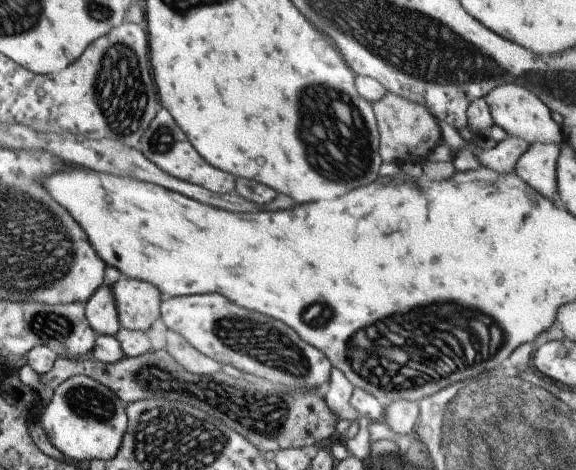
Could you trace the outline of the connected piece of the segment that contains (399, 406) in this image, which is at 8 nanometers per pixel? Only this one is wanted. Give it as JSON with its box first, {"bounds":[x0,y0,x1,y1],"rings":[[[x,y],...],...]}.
{"bounds":[383,400,421,434],"rings":[[[394,400],[386,405],[386,420],[383,421],[395,434],[410,434],[416,431],[421,409],[417,401]]]}

